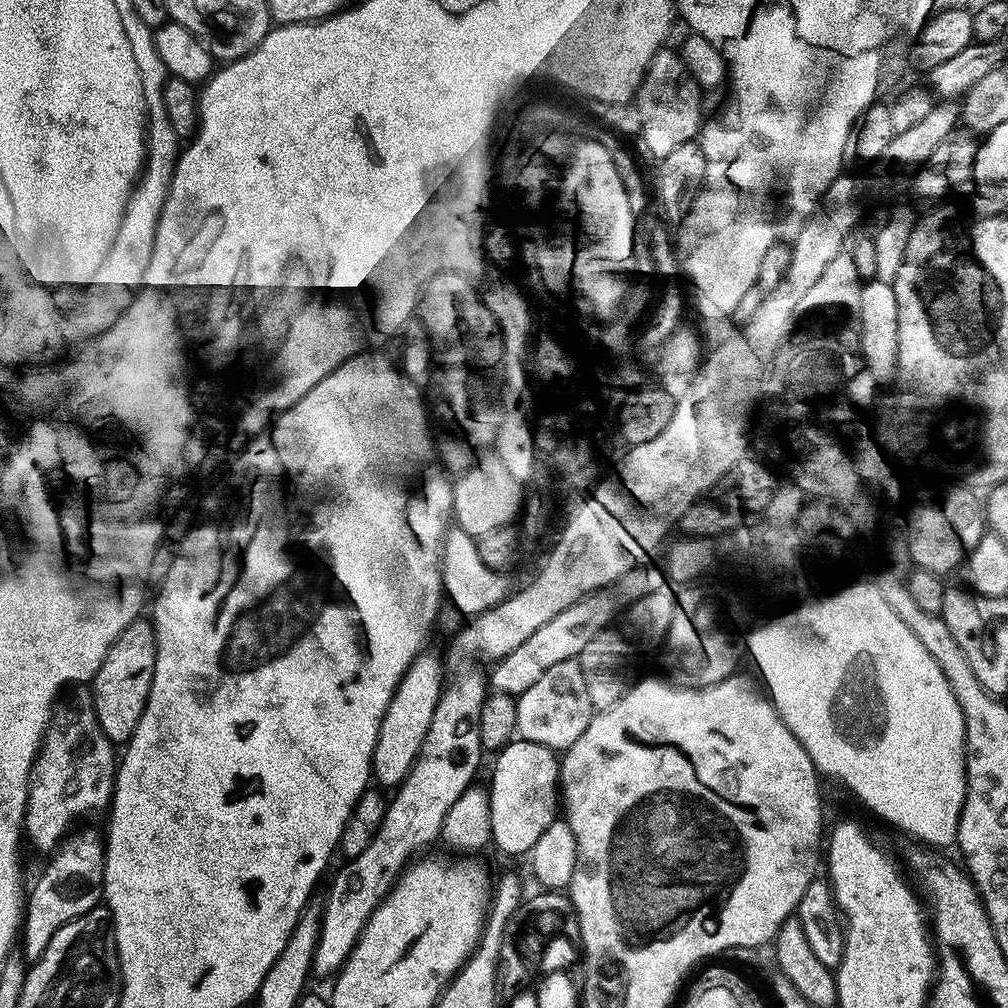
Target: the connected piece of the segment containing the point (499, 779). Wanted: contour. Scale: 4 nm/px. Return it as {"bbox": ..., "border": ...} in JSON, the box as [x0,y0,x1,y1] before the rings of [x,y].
{"bbox":[488,738,560,856],"border":[[[513,738],[509,740],[505,748],[495,753],[494,770],[492,780],[488,785],[488,801],[490,802],[490,822],[493,845],[500,852],[508,856],[520,856],[531,853],[532,847],[542,838],[546,832],[546,826],[550,826],[558,819],[558,785],[560,782],[560,760],[557,753],[551,748],[542,746],[538,742],[530,742]]]}

